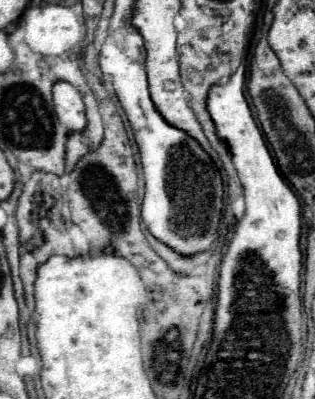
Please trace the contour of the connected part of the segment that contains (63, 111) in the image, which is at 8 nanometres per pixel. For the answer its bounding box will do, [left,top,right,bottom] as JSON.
[52,82,86,132]

